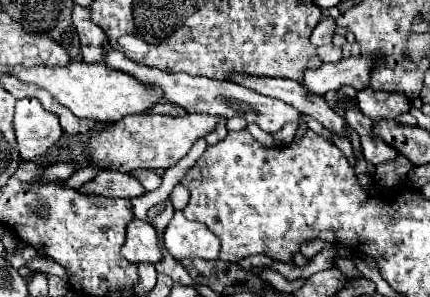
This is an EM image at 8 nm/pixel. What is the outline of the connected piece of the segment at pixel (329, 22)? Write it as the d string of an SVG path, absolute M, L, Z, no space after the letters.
M330 16L321 20L310 36L311 44L316 47L330 44L335 33L335 28L335 21Z

